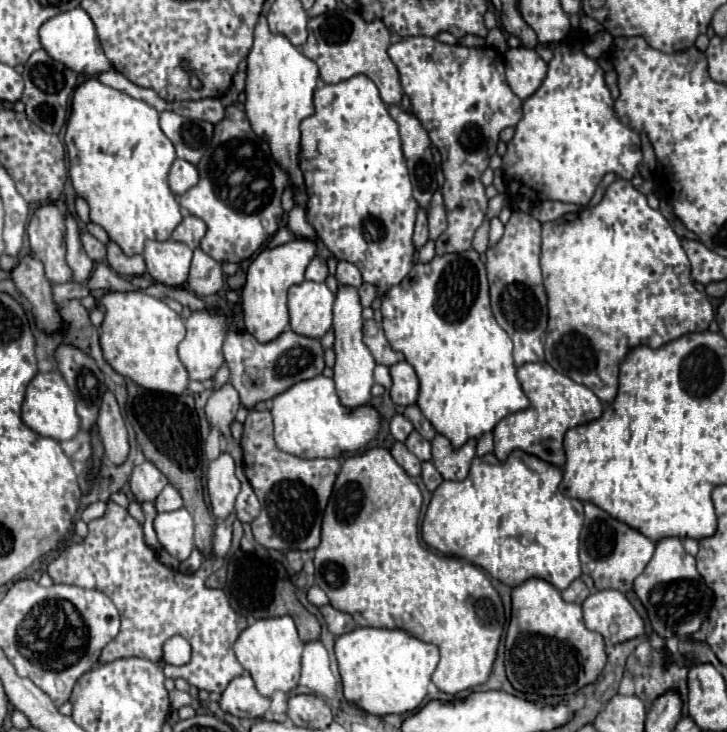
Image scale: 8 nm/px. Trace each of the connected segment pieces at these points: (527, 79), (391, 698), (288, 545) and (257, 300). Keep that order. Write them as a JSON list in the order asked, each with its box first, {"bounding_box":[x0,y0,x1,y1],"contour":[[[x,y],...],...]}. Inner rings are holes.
[{"bounding_box":[504,48,546,100],"contour":[[[512,48],[506,52],[504,62],[508,86],[520,100],[526,100],[540,88],[546,76],[546,62],[534,50]]]},{"bounding_box":[336,628,438,716],"contour":[[[356,628],[336,640],[338,670],[344,698],[372,716],[408,714],[420,708],[428,696],[428,684],[438,666],[438,648],[406,634],[404,630]]]},{"bounding_box":[240,410,340,552],"contour":[[[270,410],[248,412],[240,444],[244,450],[246,476],[262,506],[260,516],[252,522],[252,534],[256,542],[264,548],[280,552],[318,548],[322,514],[332,494],[334,480],[340,472],[340,462],[336,458],[302,460],[294,454],[282,452],[272,436]]]},{"bounding_box":[242,238,316,344],"contour":[[[294,238],[288,244],[278,248],[262,250],[252,264],[248,266],[246,284],[242,288],[242,310],[244,310],[244,326],[246,330],[262,344],[276,340],[290,324],[288,308],[286,308],[286,294],[292,286],[304,282],[304,270],[308,262],[316,254],[316,244],[310,240]]]}]

